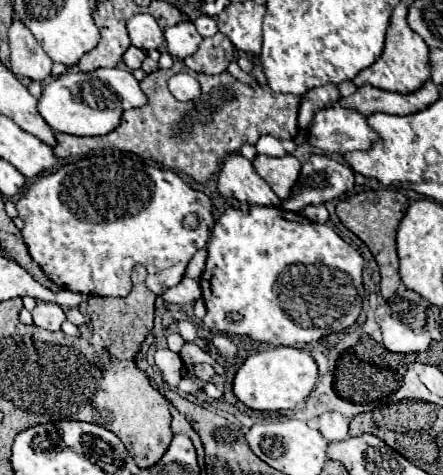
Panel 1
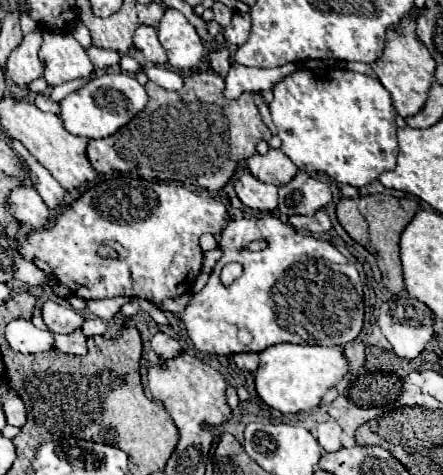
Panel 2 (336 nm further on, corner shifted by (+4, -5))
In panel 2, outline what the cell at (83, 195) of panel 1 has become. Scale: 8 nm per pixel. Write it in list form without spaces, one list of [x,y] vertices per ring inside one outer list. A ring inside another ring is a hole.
[[[118,176],[106,178],[88,188],[78,200],[68,204],[58,212],[56,220],[46,228],[36,228],[18,240],[18,252],[32,260],[34,256],[46,260],[52,268],[56,280],[64,284],[72,296],[84,300],[102,300],[114,296],[138,296],[146,298],[154,304],[160,304],[166,298],[180,296],[188,292],[200,274],[202,268],[202,250],[198,246],[198,238],[206,232],[220,234],[226,224],[226,206],[210,196],[198,196],[194,192],[174,186],[162,184],[154,180],[142,180],[138,176]],[[118,242],[126,250],[118,250],[120,258],[100,258],[96,248],[100,244]]]

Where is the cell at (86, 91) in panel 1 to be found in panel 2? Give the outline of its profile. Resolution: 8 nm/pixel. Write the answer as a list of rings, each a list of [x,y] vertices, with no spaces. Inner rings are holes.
[[[102,74],[92,78],[86,86],[80,88],[80,92],[68,94],[60,102],[60,118],[64,122],[64,128],[74,136],[84,138],[108,138],[118,128],[128,124],[136,112],[140,112],[148,102],[146,90],[138,84],[138,80],[130,74]]]

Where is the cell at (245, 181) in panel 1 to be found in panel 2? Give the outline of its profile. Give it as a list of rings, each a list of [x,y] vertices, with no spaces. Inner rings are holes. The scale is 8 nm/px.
[[[244,172],[234,182],[236,194],[244,206],[254,210],[274,210],[278,206],[278,188],[256,180],[250,172]]]

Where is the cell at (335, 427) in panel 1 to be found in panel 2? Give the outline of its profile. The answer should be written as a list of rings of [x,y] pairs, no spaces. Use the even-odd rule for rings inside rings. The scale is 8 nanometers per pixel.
[[[326,420],[322,424],[318,424],[316,428],[316,440],[318,444],[326,450],[326,452],[336,452],[342,448],[340,444],[340,434],[342,434],[342,428],[338,426],[336,420]]]

